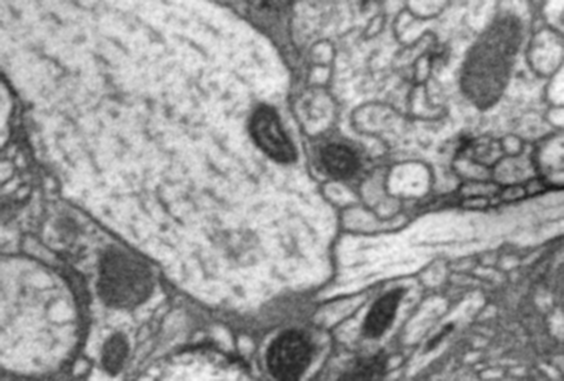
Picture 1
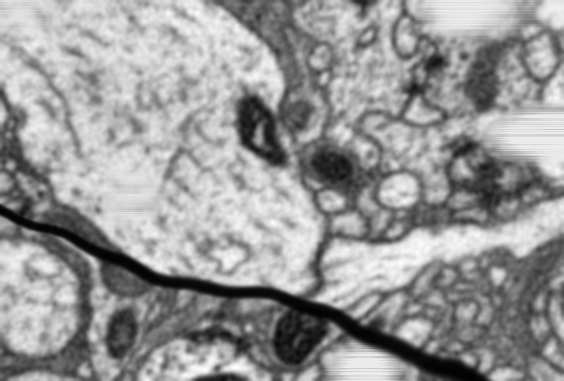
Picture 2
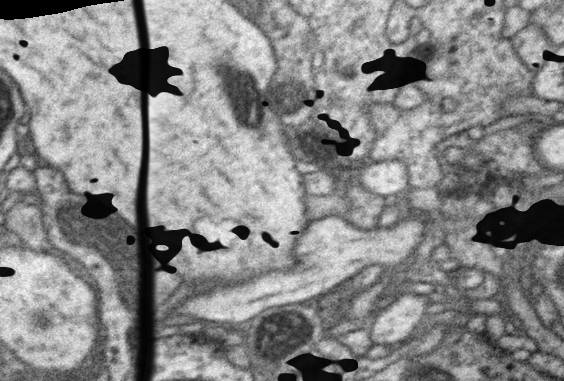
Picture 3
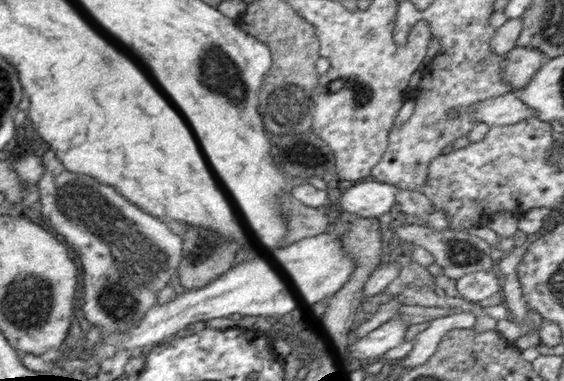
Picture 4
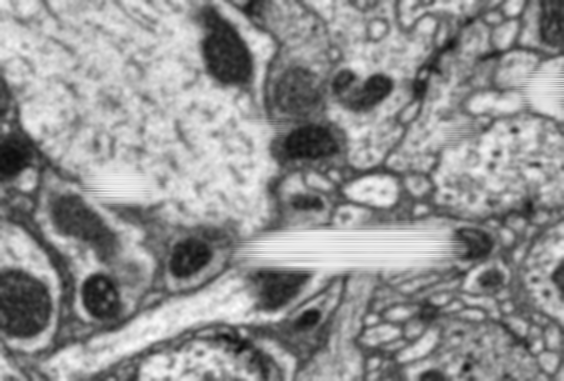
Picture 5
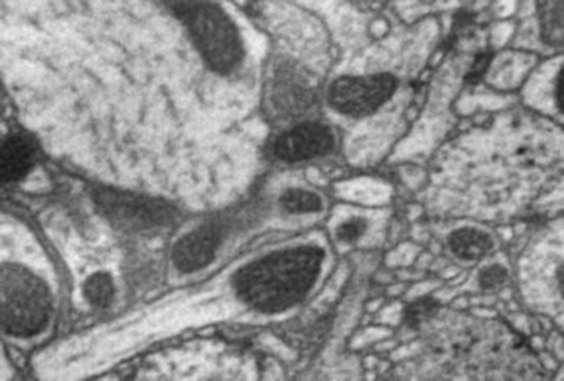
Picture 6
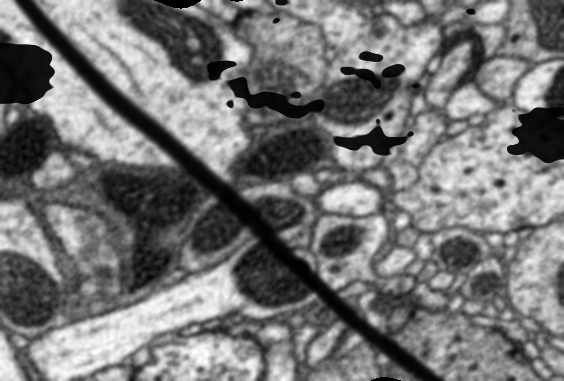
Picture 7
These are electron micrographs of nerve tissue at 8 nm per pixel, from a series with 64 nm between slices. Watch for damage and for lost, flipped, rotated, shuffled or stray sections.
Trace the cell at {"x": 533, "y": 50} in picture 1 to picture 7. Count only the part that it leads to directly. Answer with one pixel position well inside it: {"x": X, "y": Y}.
{"x": 497, "y": 77}

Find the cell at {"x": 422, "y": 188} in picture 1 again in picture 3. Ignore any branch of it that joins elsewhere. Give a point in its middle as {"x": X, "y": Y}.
{"x": 386, "y": 178}

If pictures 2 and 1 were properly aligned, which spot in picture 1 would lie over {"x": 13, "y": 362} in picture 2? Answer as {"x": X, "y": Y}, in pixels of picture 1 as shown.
{"x": 8, "y": 374}

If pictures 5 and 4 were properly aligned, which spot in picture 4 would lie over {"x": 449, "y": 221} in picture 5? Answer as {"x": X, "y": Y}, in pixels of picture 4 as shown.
{"x": 438, "y": 230}

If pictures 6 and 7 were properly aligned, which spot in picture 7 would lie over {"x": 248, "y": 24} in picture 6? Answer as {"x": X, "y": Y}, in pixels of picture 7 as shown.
{"x": 234, "y": 38}

